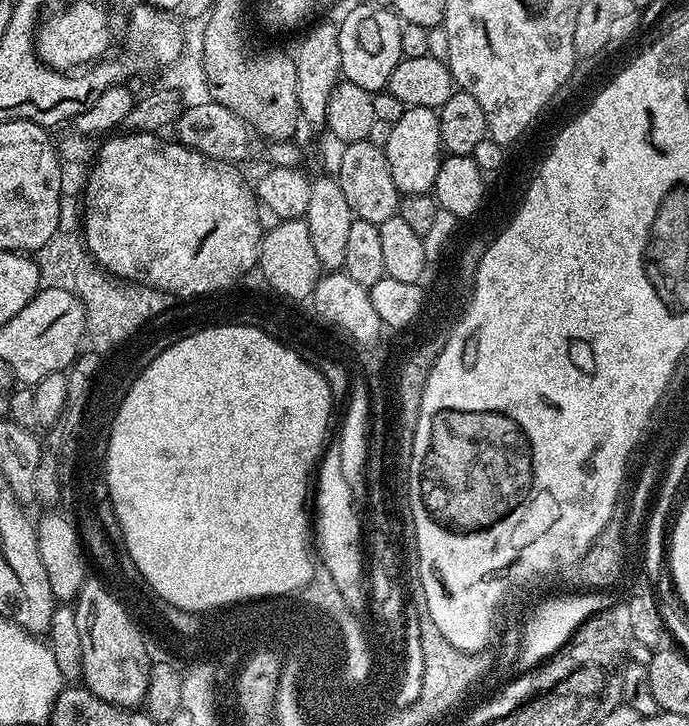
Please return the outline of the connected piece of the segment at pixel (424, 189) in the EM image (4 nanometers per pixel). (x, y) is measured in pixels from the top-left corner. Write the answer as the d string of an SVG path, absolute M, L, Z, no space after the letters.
M405 107L402 118L392 124L390 138L383 149L386 162L390 162L394 186L400 191L401 197L431 193L442 159L439 115L431 108Z

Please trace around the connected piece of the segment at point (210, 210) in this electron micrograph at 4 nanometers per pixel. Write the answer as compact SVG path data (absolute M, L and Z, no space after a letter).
M125 131L125 136L112 134L108 141L99 145L102 150L100 168L94 174L87 174L84 187L88 189L88 205L86 206L86 235L88 244L92 244L92 252L96 252L96 260L114 276L134 275L142 282L152 284L158 282L166 290L187 289L218 290L220 284L231 282L240 276L245 269L257 261L260 241L264 238L265 229L260 228L262 208L252 208L252 196L248 196L248 188L240 184L240 176L232 172L232 168L224 168L224 164L212 164L212 160L204 160L204 156L192 156L192 152L184 152L184 148L172 148L172 144L160 144L160 140L152 140L152 136L137 136L134 131Z

